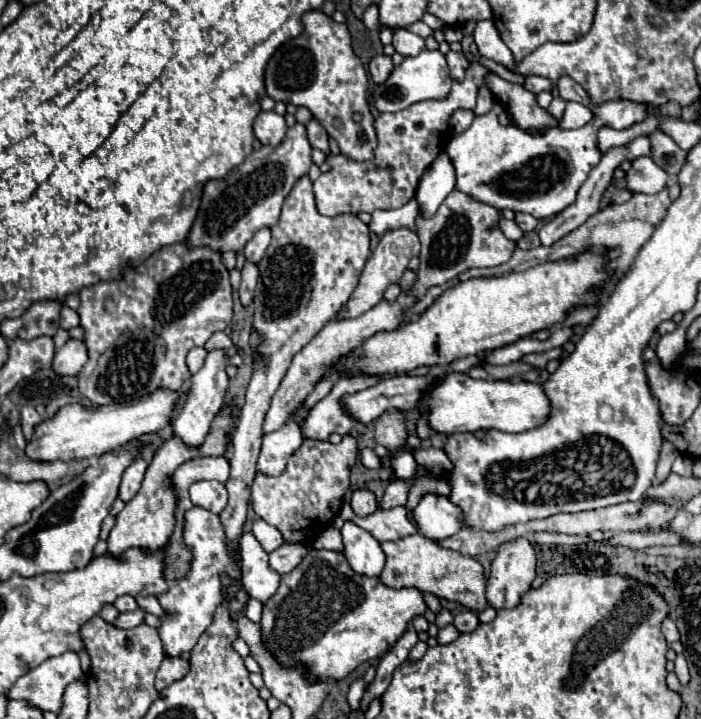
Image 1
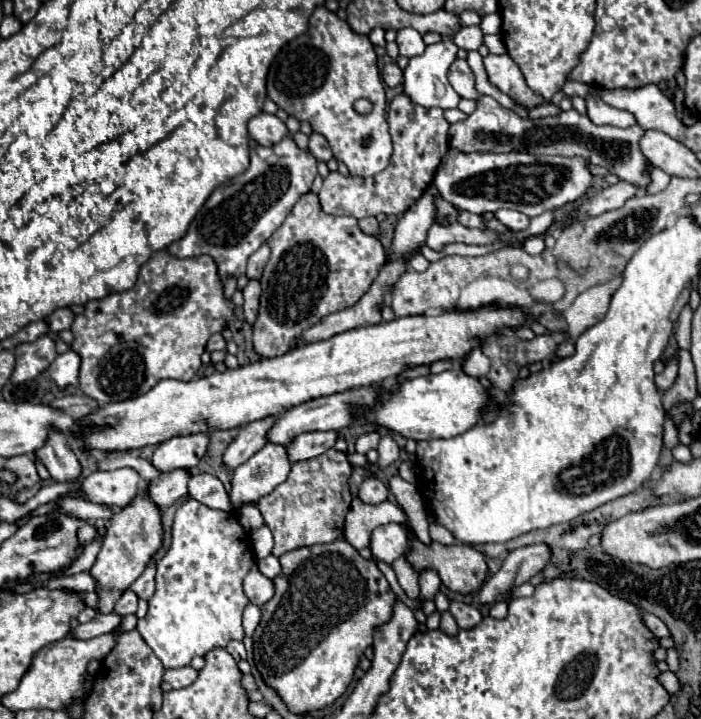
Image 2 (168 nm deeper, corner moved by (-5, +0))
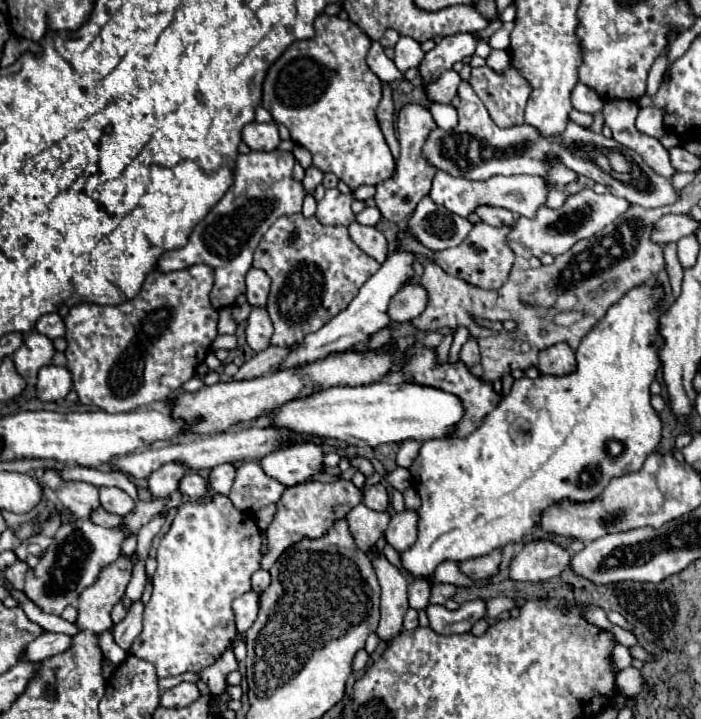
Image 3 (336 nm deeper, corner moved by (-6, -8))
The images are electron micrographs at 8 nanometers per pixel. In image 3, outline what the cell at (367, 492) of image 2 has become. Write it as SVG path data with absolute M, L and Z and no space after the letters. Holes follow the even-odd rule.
M382 483L370 487L370 489L364 493L364 499L362 499L362 503L364 503L368 509L372 509L372 511L386 511L388 501L390 501L390 499L388 499L386 487L384 487Z

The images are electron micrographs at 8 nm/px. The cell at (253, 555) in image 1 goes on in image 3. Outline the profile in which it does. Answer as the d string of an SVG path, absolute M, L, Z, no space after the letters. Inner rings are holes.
M248 591L242 597L238 597L232 603L232 611L234 611L234 621L236 621L238 633L244 633L256 621L256 615L258 615L258 593Z

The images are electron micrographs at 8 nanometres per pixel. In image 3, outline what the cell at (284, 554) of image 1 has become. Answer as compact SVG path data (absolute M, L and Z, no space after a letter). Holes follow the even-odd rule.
M258 569L258 571L252 575L250 583L252 583L252 591L262 593L262 591L270 585L270 573L268 573L268 571L264 571L264 569Z

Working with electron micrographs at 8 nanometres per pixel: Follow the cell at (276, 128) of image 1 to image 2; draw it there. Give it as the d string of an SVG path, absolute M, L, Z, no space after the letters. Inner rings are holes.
M259 113L257 117L253 117L249 121L249 135L259 143L259 145L275 145L279 143L283 137L289 135L287 125L271 113Z

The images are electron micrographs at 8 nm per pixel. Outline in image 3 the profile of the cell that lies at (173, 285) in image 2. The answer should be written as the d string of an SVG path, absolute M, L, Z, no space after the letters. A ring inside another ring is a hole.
M192 265L174 273L152 271L140 293L120 305L96 305L80 303L70 309L64 317L66 325L66 369L72 375L72 389L78 393L80 403L96 405L108 413L134 411L148 407L152 403L168 399L170 393L178 391L184 381L194 377L196 367L204 361L216 339L218 311L210 305L210 289L214 283L214 273L208 265Z

